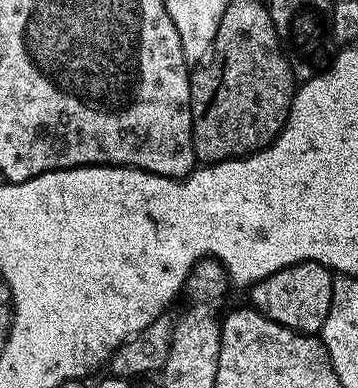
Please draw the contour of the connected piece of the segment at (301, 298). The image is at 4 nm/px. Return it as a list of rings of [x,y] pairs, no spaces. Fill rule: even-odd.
[[[294,263],[277,273],[251,284],[250,306],[265,317],[303,335],[322,332],[329,305],[333,301],[333,275],[320,263]]]

